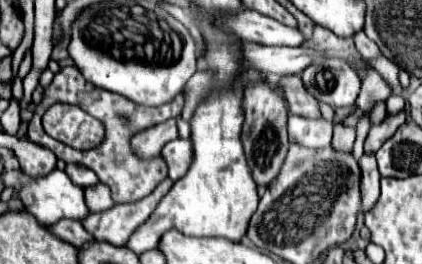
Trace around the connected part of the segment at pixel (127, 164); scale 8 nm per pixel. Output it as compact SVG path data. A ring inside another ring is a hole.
M62 67L60 73L54 77L54 81L46 87L46 95L44 95L44 101L36 107L34 111L34 117L28 125L28 137L30 141L50 149L58 159L70 163L70 161L76 161L76 163L82 163L86 167L90 167L102 183L106 183L110 189L112 189L112 195L114 195L114 201L116 203L134 203L146 195L150 195L154 191L154 187L166 179L166 163L164 159L152 159L152 161L140 161L132 155L130 151L130 137L134 133L140 133L148 127L154 127L162 121L168 121L168 119L174 119L180 115L182 111L182 95L178 95L174 101L166 103L166 105L160 105L160 107L142 107L142 105L136 105L132 101L128 101L126 97L120 97L116 93L110 93L106 89L100 89L100 87L94 87L90 81L86 81L82 77L82 73L76 69L76 67ZM56 101L66 101L66 103L72 103L72 105L78 105L80 109L88 111L90 115L96 115L104 127L106 127L106 139L102 145L90 149L90 151L76 151L76 149L70 149L68 145L52 139L44 129L42 129L42 115L44 111L54 105Z

